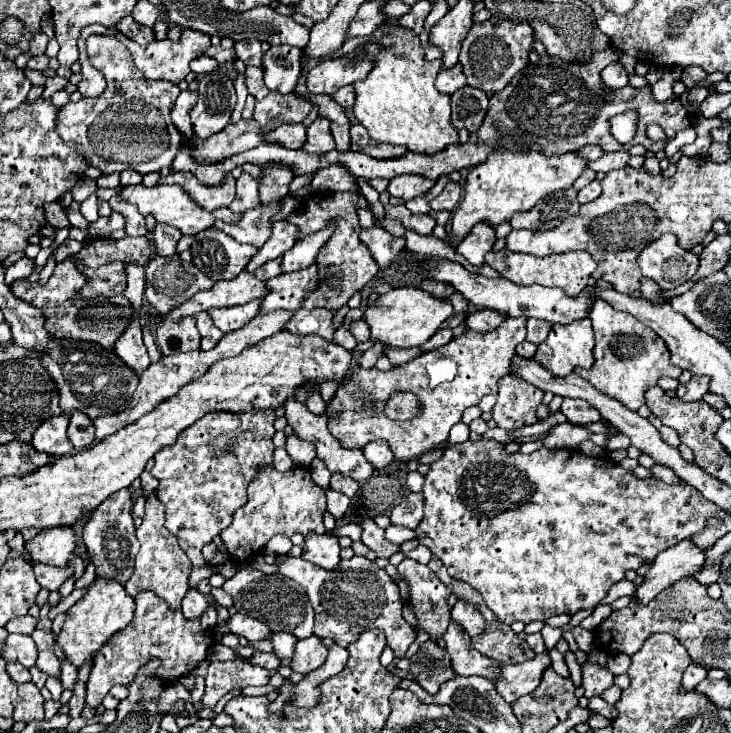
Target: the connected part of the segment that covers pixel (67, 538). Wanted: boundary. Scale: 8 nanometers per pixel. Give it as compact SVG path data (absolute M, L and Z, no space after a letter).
M53 527L49 531L41 531L33 541L27 543L31 551L31 559L49 563L49 565L67 565L75 557L77 539L73 527Z

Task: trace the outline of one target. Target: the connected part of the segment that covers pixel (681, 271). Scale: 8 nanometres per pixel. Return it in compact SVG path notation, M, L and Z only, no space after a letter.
M663 233L639 253L637 263L643 277L657 281L663 289L675 289L697 273L699 255L681 249L673 233Z

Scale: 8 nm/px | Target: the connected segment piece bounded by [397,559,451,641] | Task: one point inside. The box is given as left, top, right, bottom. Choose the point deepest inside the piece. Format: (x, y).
(427, 596)

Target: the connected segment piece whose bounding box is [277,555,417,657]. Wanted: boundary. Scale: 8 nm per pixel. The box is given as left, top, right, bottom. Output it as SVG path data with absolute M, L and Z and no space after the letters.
M355 555L349 561L341 561L333 571L325 571L301 557L285 557L277 573L297 581L305 589L315 609L315 633L323 639L335 639L339 647L355 643L361 631L381 629L395 657L401 657L417 637L415 629L401 615L403 601L393 579L385 573L385 569L379 569L365 557Z

